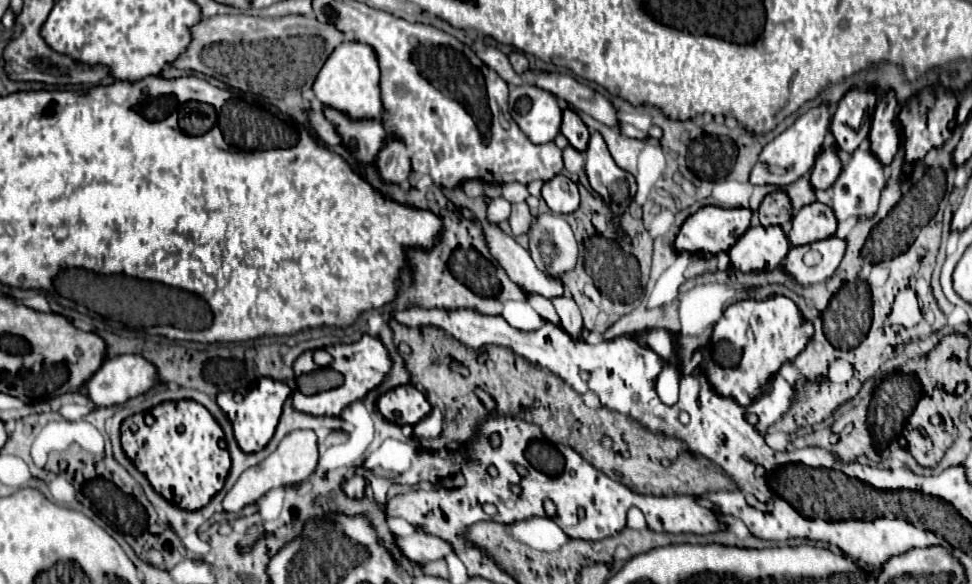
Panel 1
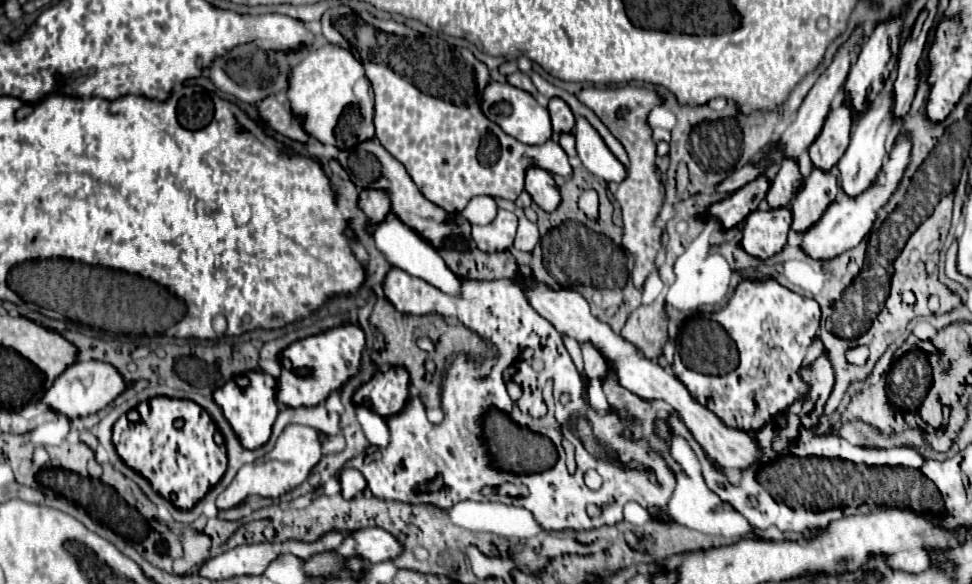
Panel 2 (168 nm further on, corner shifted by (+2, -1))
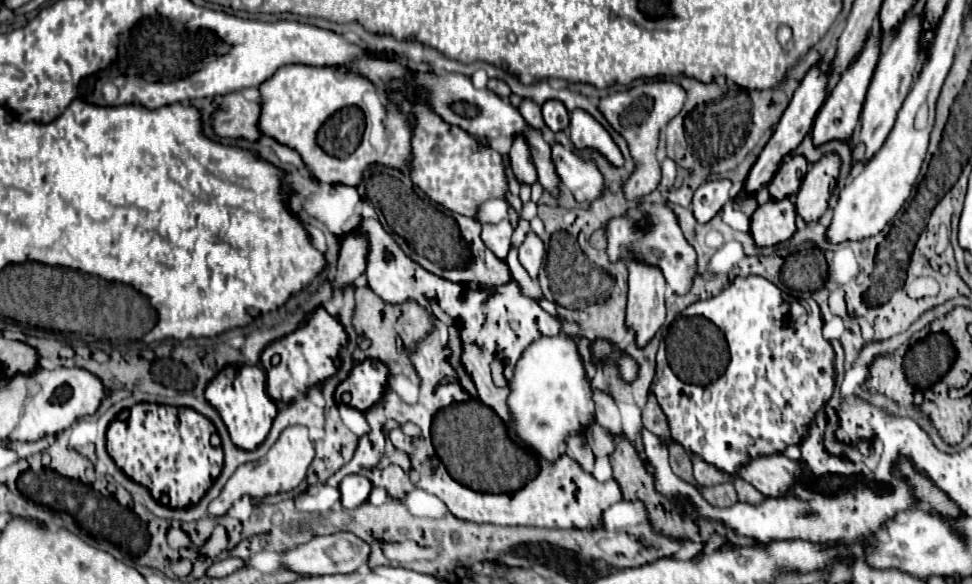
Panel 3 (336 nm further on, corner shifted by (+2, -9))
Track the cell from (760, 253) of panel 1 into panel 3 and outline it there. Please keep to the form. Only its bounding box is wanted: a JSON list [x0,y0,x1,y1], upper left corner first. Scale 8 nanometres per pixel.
[751,198,795,246]

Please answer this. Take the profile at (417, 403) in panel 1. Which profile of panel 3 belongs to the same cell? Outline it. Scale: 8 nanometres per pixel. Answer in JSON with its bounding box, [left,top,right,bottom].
[335,360,389,410]

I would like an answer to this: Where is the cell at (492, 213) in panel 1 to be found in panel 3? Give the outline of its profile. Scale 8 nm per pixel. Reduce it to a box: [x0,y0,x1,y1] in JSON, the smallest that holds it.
[481,218,513,258]

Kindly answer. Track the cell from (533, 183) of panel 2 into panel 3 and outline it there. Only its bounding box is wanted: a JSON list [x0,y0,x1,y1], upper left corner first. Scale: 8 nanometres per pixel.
[509,136,537,184]

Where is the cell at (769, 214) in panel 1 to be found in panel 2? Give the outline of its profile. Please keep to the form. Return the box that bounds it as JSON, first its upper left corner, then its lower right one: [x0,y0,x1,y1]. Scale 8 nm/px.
[765,160,803,210]

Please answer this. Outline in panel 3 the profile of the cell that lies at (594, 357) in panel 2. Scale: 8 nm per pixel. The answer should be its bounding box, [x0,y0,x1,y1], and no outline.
[593,392,623,436]

